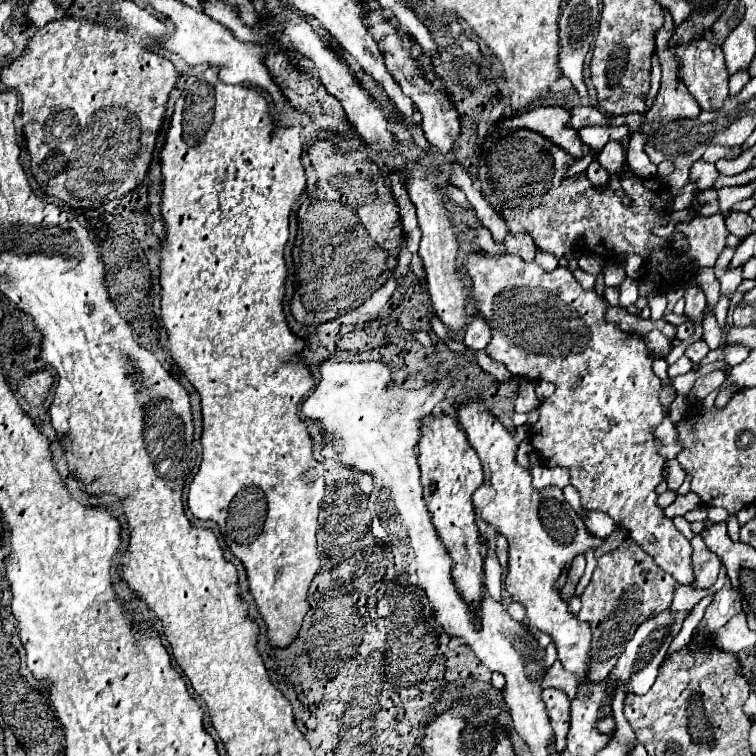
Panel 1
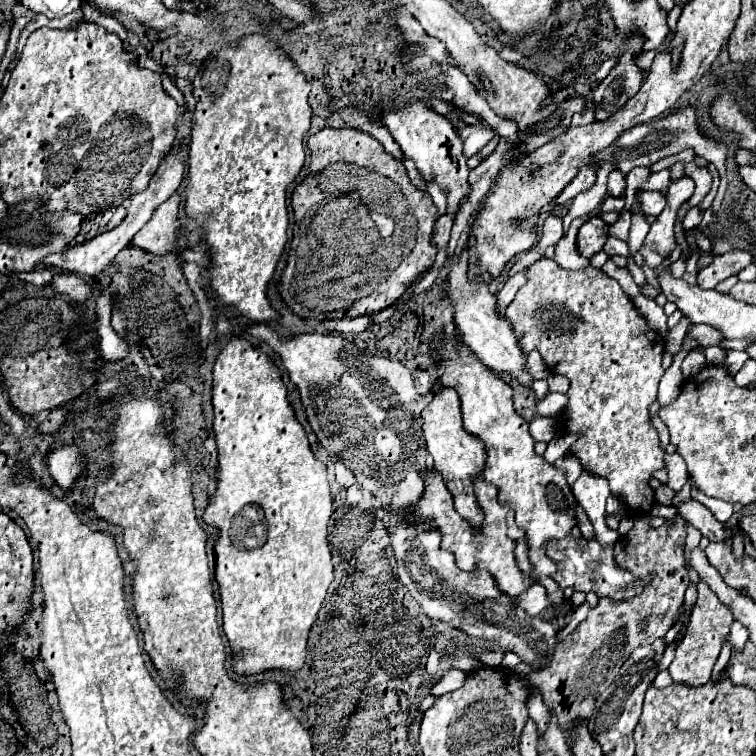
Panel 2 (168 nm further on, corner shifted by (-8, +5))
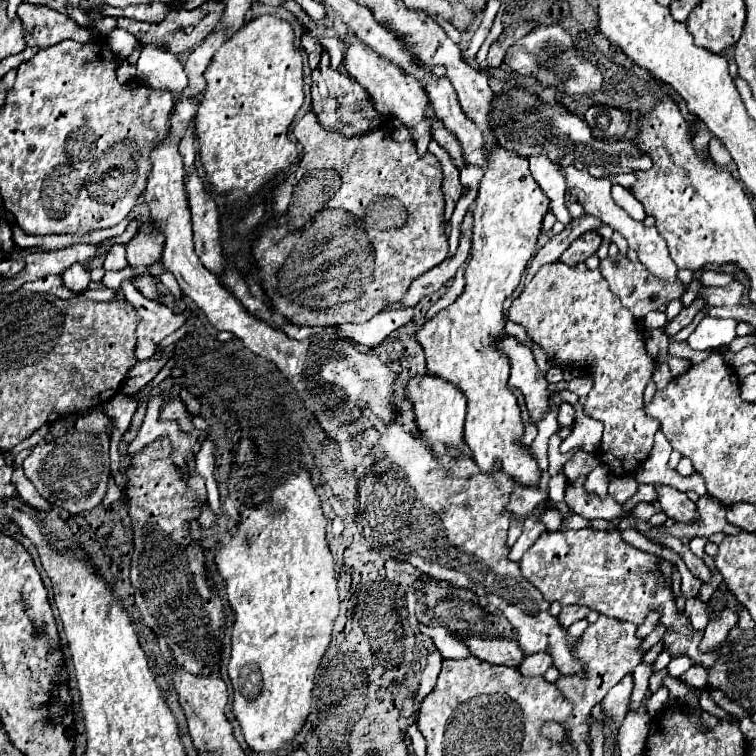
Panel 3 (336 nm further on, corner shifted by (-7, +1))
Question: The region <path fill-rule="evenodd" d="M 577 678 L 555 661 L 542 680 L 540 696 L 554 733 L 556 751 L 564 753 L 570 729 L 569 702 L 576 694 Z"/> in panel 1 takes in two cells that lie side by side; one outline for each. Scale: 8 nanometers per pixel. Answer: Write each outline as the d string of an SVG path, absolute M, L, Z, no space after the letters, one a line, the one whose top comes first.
M555 661L547 670L544 679L542 680L542 689L552 687L566 692L570 699L573 699L576 694L577 678L573 673L569 673L561 665L560 661Z
M552 687L541 690L540 696L546 706L553 729L556 751L562 754L566 748L566 735L570 729L569 702L571 699L566 692Z

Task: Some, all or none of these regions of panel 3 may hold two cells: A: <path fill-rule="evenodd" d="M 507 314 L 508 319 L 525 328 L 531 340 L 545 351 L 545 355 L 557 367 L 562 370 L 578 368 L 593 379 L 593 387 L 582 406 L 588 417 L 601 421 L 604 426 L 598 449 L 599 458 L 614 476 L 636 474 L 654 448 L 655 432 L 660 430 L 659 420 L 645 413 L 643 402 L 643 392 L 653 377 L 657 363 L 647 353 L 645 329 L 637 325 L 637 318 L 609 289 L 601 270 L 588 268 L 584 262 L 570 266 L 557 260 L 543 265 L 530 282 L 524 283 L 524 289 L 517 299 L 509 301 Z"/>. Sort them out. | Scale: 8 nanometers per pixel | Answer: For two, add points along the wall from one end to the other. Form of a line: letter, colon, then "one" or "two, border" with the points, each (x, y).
A: one

